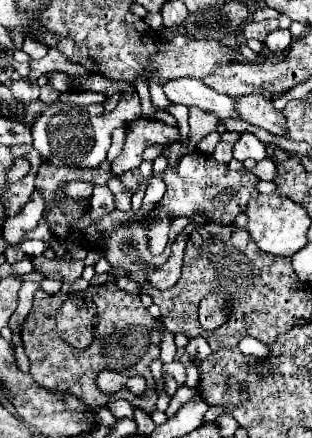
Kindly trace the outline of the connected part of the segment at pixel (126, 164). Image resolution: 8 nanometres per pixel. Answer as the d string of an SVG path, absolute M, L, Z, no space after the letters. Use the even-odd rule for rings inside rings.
M144 116L128 124L126 132L122 156L112 162L112 172L116 176L136 170L143 162L143 153L148 146L157 142L170 144L180 138L177 127Z

